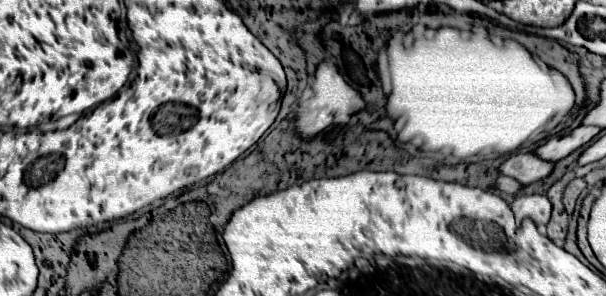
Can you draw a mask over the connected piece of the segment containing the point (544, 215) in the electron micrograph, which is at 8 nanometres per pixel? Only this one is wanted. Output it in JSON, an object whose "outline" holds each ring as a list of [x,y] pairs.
{"outline":[[[522,194],[522,196],[514,198],[512,210],[514,210],[516,220],[532,218],[540,226],[550,220],[552,204],[544,194]]]}

